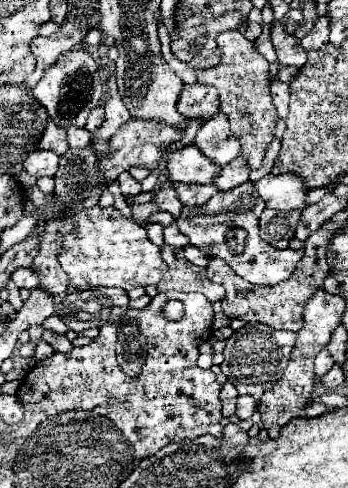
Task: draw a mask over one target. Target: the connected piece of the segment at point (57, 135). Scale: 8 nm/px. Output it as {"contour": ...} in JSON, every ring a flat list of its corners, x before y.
{"contour":[[48,123,46,131,40,139,40,149,50,149,58,155,64,155,70,147,68,147,68,139,66,139,66,129,56,127,56,123]]}

